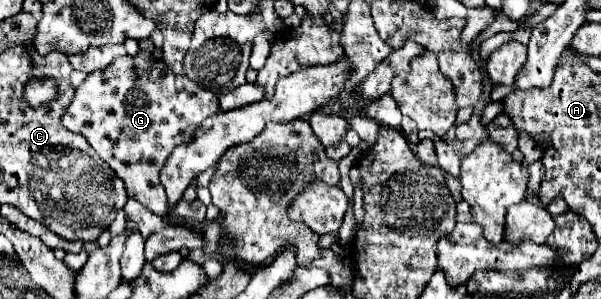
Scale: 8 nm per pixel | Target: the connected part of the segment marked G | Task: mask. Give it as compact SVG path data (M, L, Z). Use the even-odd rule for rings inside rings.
M139 51L135 57L131 55L119 57L107 69L91 73L83 81L83 85L75 89L75 97L61 121L69 131L83 135L89 141L89 145L95 149L95 153L113 167L113 171L123 179L127 195L131 199L139 201L153 213L165 217L169 207L167 207L167 197L165 197L165 189L161 185L159 173L165 161L169 159L169 155L173 153L173 149L177 145L187 145L193 137L195 127L205 117L217 111L219 111L219 105L217 105L215 93L201 89L197 83L189 81L189 77L185 75L173 73L161 59L155 59L151 53Z

